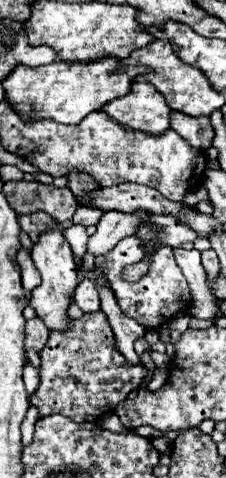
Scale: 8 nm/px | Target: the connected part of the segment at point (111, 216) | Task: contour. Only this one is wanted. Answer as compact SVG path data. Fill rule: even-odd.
M106 211L96 225L96 233L88 239L88 253L92 255L106 255L110 249L116 247L120 239L126 235L136 233L136 217L146 211L136 213L120 213L120 211Z

